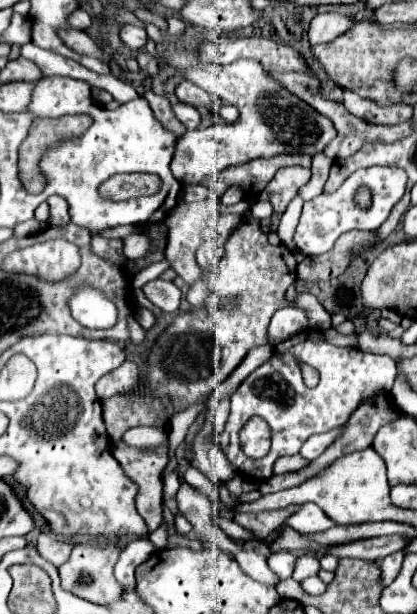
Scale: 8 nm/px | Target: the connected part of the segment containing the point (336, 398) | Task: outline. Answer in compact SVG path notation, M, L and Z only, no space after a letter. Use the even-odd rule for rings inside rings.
M306 329L274 347L274 355L252 371L232 395L230 415L224 425L220 445L228 461L246 477L266 481L278 457L294 455L304 441L316 433L326 433L344 425L350 415L370 397L390 393L397 375L396 361L388 355L372 355L354 347L334 347L324 341L316 329ZM300 363L306 363L320 373L320 385L308 389L302 383ZM260 415L272 429L272 451L262 459L250 459L240 451L238 431L252 417Z

